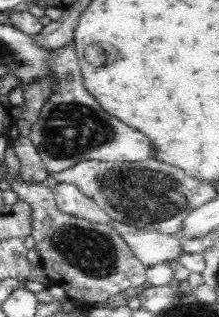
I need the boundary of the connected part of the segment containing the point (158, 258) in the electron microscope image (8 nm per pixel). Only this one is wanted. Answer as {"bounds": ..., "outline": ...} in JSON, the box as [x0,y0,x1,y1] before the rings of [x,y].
{"bounds":[112,219,183,267],"outline":[[[112,219],[112,227],[126,240],[144,267],[156,267],[174,261],[182,254],[183,240],[178,235],[166,235],[153,229],[145,230]]]}

